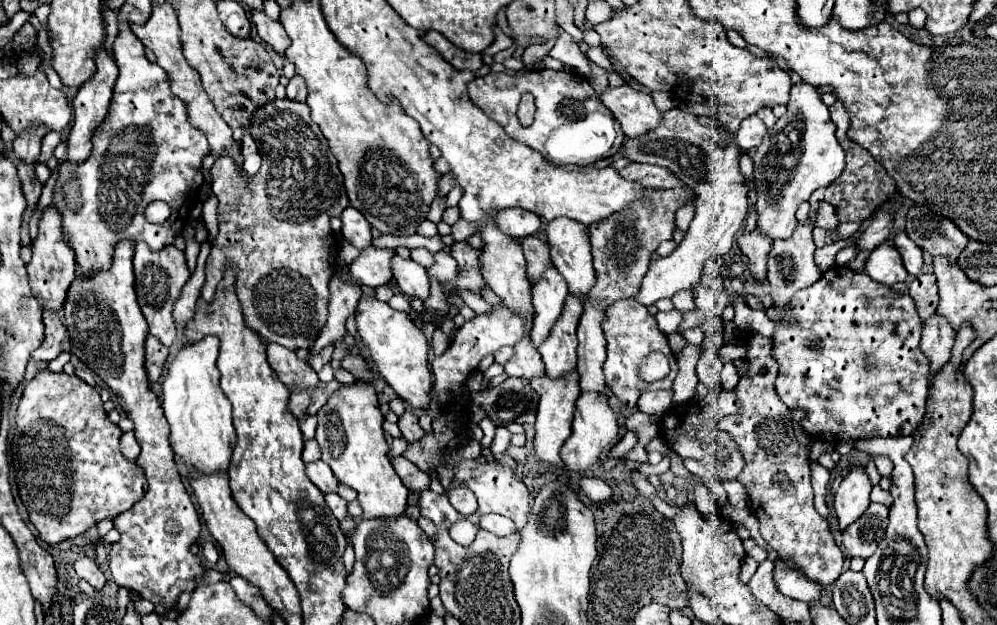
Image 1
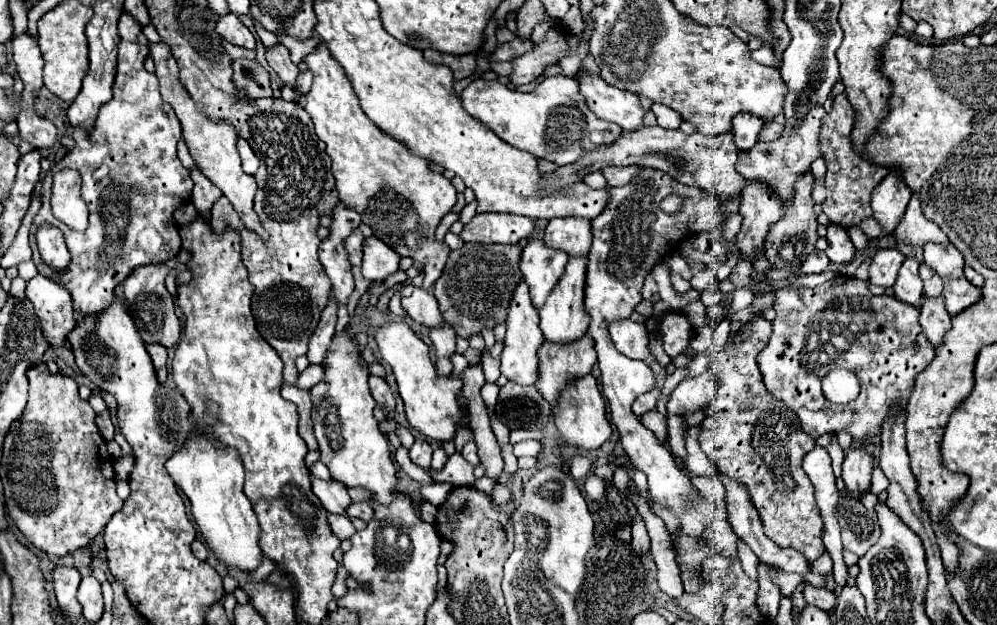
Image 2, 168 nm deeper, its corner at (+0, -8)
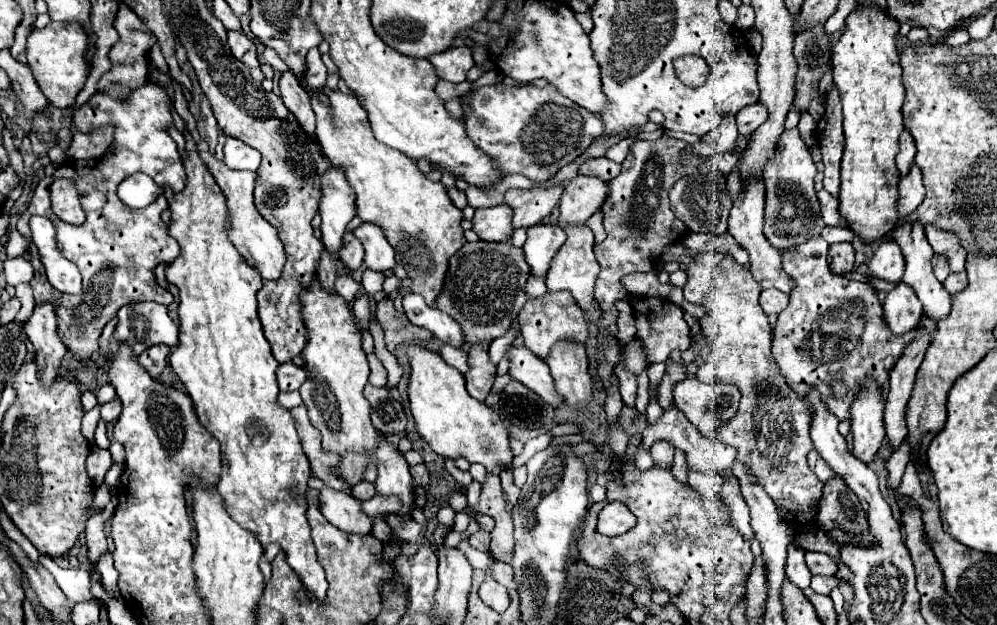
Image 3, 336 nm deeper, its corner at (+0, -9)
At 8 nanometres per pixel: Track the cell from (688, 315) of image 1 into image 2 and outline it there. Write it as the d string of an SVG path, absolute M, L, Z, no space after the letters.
M668 313L660 321L660 337L664 341L664 349L670 355L680 355L686 351L690 337L692 337L692 325L682 313Z

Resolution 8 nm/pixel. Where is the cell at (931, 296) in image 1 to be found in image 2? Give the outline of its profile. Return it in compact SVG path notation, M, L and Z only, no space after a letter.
M924 263L920 267L920 277L924 281L924 293L922 293L922 297L928 297L928 299L940 297L940 293L942 293L942 279L934 271L930 271Z

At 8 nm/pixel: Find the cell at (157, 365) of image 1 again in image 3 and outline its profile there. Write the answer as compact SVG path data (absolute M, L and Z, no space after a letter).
M160 344L160 346L154 346L154 348L148 348L146 352L142 352L138 356L138 364L142 368L146 368L146 372L152 376L152 378L158 378L160 372L166 368L168 364L168 356L170 356L170 348Z

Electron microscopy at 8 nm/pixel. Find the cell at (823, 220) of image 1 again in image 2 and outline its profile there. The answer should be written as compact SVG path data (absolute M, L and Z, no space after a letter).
M828 223L826 229L828 229L828 233L826 233L826 239L828 239L826 255L828 255L828 259L832 263L848 263L856 253L856 247L850 241L848 231L836 223Z

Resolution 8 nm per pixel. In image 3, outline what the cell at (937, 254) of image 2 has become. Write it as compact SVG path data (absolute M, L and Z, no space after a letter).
M934 224L926 226L926 236L930 246L934 248L936 254L944 254L950 262L950 270L952 272L962 272L964 264L966 264L966 250L962 248L958 236L954 236L954 232L950 230L942 230Z

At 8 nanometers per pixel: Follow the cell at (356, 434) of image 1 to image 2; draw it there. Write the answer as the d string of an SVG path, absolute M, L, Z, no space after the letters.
M340 333L332 339L330 355L324 361L326 381L310 389L312 393L312 423L322 463L330 469L332 479L350 487L364 487L370 493L370 501L376 505L390 505L396 489L396 467L390 459L388 439L378 429L374 419L376 401L368 391L370 371L360 365L360 353L356 343Z

